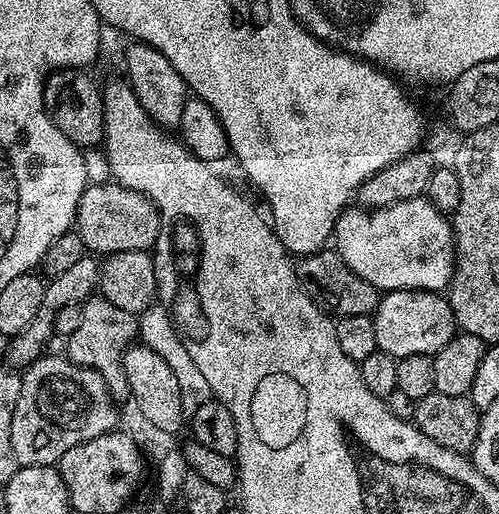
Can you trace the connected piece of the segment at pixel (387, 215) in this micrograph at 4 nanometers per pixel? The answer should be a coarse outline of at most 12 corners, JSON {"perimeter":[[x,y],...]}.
{"perimeter":[[424,195],[350,207],[332,240],[379,291],[445,291],[457,246]]}

